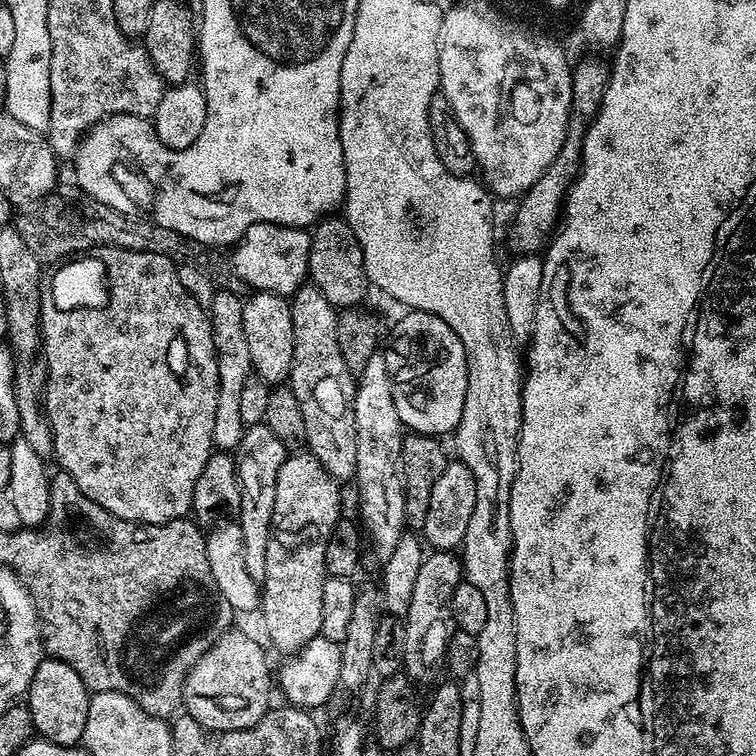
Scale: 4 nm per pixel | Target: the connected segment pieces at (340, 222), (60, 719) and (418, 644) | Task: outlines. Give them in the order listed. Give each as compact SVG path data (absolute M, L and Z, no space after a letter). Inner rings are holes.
M329 214L311 229L310 262L308 275L311 283L332 303L333 308L343 310L361 303L367 292L370 292L366 266L362 258L362 246L354 238L347 220L340 214Z
M46 658L34 670L34 682L30 682L26 703L30 718L36 727L37 737L54 742L58 746L76 746L84 739L86 730L86 710L88 709L88 687L61 660Z
M429 551L422 562L422 570L418 570L418 578L414 585L414 594L410 597L410 610L402 618L406 630L406 658L403 671L409 677L424 676L428 668L439 665L444 659L444 651L448 649L448 643L454 631L452 623L452 595L459 584L462 583L462 560L455 551L437 552Z

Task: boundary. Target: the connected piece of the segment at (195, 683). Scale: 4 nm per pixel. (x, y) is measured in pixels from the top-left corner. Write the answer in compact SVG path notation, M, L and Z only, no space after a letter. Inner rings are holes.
M229 630L196 665L188 671L184 683L182 708L209 732L229 732L254 726L270 710L268 699L274 692L274 672L268 669L264 648L248 632Z

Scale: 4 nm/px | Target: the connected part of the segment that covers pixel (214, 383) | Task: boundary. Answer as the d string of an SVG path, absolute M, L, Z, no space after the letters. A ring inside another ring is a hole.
M93 248L61 264L64 265L53 274L52 285L49 288L47 285L46 291L43 293L40 301L40 342L44 361L48 367L48 375L44 377L44 402L42 407L45 416L48 417L48 425L52 427L51 455L53 457L56 456L57 462L60 463L60 466L58 466L59 471L70 474L70 478L78 486L78 490L82 494L86 494L86 498L90 498L90 502L102 506L107 512L114 514L118 518L129 520L135 524L165 524L171 520L179 520L187 517L192 511L194 482L198 482L198 474L202 474L206 462L210 459L214 451L212 435L214 434L214 410L218 410L218 358L216 357L212 321L209 313L188 293L186 286L182 286L182 282L178 282L178 274L176 273L177 265L168 256L163 256L162 254L126 250L125 248Z

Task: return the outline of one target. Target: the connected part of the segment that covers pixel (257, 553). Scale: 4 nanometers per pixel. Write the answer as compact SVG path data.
M250 424L244 429L240 447L235 449L236 473L240 479L240 515L242 546L246 550L246 570L256 581L263 581L266 574L266 542L270 538L274 518L274 486L278 486L278 470L289 456L289 449L270 430L268 424Z

